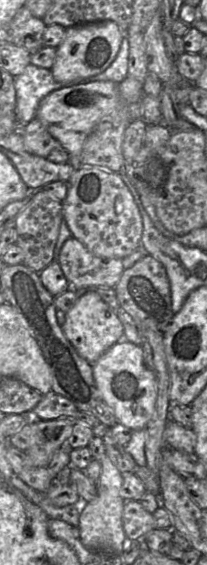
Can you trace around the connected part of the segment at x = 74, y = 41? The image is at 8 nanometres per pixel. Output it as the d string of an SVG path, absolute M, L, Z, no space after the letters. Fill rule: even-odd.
M113 21L93 22L66 28L62 42L56 48L54 64L50 69L53 78L60 84L68 84L100 74L116 58L124 32Z

